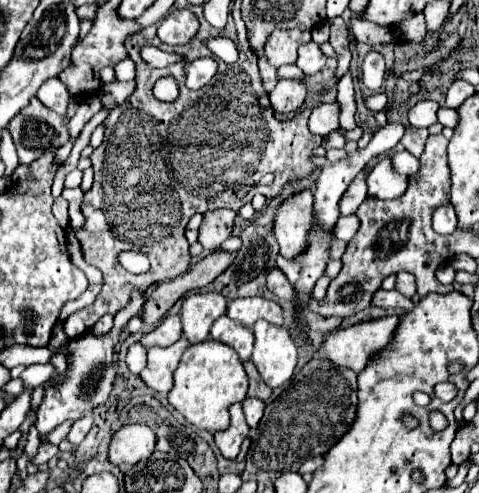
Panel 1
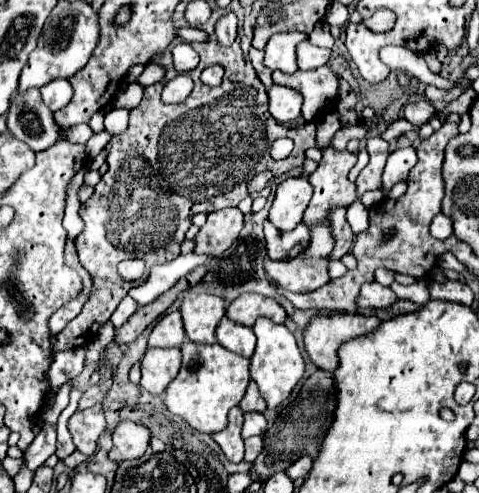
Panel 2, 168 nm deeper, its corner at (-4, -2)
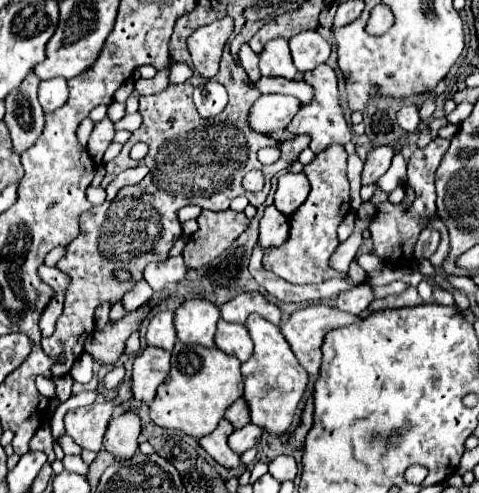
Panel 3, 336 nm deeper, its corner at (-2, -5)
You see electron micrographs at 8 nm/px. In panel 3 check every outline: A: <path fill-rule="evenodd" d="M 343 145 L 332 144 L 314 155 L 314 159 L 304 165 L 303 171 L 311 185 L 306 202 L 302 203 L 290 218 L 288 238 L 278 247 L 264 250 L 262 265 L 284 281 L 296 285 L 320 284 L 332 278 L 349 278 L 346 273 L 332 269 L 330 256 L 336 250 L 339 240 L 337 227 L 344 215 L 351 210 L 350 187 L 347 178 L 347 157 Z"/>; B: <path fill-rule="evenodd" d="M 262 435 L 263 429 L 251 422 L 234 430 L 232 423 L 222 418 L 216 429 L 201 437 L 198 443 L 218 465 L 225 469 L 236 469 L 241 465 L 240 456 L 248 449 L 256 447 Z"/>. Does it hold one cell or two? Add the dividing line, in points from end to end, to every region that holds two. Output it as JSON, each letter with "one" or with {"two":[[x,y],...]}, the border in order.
{"A":"one","B":{"two":[[235,430],[227,437],[226,442],[239,456]]}}

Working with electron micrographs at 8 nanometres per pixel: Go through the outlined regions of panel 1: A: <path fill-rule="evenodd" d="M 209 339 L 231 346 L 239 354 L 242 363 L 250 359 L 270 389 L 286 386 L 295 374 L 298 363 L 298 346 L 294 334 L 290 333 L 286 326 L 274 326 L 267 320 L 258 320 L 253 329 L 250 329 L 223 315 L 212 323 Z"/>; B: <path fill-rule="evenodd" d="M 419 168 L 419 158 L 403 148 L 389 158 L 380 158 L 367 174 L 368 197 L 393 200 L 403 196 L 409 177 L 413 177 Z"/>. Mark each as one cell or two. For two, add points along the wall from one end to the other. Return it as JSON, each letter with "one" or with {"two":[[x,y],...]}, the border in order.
{"A":{"two":[[253,329],[254,340],[250,358]]},"B":{"two":[[390,157],[390,166],[399,174],[408,177]]}}

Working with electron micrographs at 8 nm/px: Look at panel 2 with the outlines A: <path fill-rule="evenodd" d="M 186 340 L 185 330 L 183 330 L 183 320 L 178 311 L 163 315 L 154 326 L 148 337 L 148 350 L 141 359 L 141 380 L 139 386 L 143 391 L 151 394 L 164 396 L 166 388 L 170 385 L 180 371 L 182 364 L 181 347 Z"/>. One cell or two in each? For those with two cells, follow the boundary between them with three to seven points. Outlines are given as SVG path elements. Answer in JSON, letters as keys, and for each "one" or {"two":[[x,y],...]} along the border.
{"A":{"two":[[149,347],[165,347],[180,347]]}}

